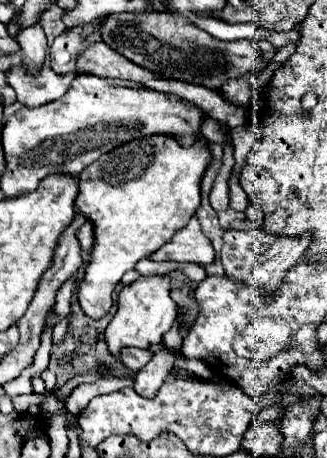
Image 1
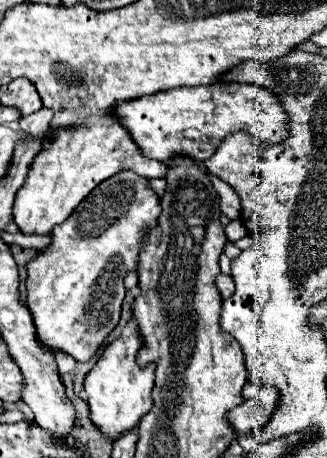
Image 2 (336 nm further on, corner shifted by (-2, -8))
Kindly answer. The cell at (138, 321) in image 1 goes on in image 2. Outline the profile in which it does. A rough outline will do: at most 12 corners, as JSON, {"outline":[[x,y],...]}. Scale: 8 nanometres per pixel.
{"outline":[[118,336],[86,374],[92,422],[118,438],[150,410],[156,364]]}

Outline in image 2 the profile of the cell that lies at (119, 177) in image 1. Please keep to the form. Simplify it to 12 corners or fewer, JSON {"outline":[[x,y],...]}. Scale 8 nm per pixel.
{"outline":[[100,182],[28,262],[38,340],[90,360],[162,212]]}

